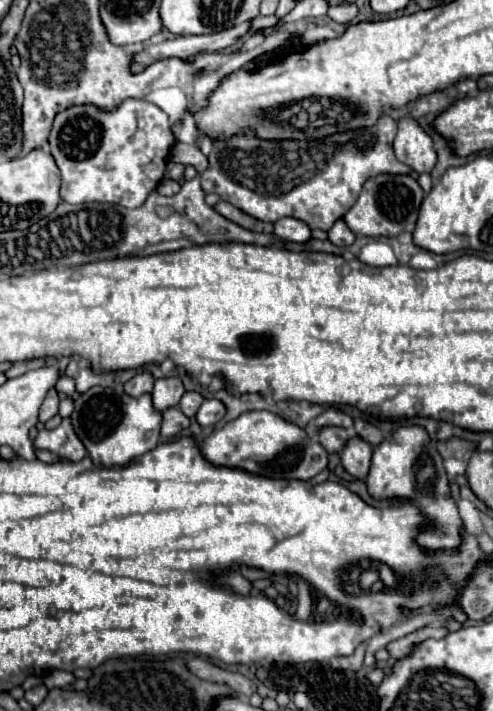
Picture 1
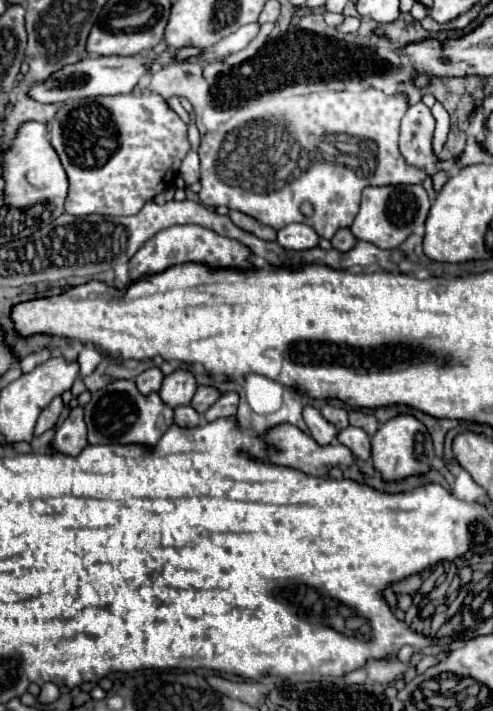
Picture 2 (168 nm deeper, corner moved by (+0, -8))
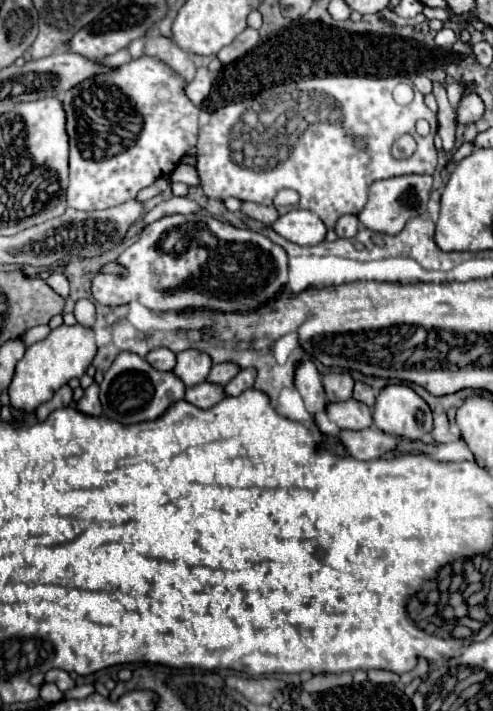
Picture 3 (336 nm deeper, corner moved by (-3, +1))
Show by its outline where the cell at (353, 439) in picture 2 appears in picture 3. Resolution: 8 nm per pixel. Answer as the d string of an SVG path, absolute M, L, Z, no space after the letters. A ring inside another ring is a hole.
M348 399L344 403L328 403L328 419L334 421L340 429L368 429L372 427L372 413L364 403Z

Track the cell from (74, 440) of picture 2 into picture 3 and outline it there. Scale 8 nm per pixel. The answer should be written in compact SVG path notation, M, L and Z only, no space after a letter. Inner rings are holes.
M92 383L86 391L84 391L84 397L78 401L78 407L76 407L80 413L84 415L90 415L90 417L100 417L102 409L100 409L100 399L98 399L98 385Z

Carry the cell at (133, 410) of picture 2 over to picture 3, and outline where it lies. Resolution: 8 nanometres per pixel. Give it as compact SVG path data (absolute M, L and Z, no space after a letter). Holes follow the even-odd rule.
M120 353L112 367L104 373L104 381L100 383L102 417L118 421L122 425L154 421L162 417L170 405L182 401L184 391L186 391L184 383L172 371L160 373L134 353Z

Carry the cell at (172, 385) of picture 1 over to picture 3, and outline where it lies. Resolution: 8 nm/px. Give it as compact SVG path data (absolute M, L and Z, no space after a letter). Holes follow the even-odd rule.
M190 349L190 351L182 351L176 355L176 367L172 369L172 373L178 379L182 379L186 387L194 387L206 381L210 367L212 367L212 361L206 353Z

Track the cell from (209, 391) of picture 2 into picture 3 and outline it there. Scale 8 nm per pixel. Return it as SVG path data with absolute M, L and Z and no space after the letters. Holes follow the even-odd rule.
M220 363L220 365L212 365L212 369L210 369L210 375L208 375L208 379L206 381L210 381L210 383L216 383L216 385L226 385L236 373L238 373L240 369L238 369L238 365L234 365L234 363Z

